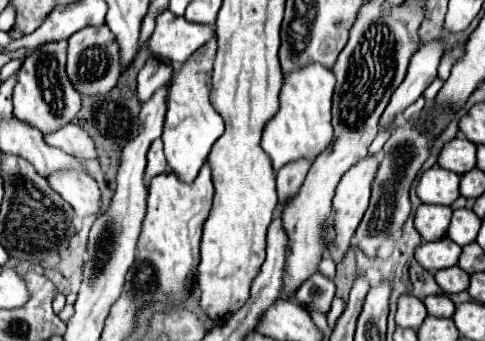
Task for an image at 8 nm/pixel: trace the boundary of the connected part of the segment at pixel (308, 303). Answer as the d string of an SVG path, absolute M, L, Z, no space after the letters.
M317 271L317 273L313 273L313 277L309 277L301 283L295 297L297 297L297 301L301 301L303 307L319 309L319 311L327 313L333 297L335 297L335 283L329 277L325 277L321 271Z

